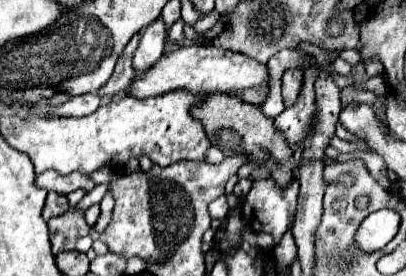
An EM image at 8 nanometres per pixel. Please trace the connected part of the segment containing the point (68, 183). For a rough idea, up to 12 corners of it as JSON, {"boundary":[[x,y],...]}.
{"boundary":[[54,170],[36,176],[35,184],[45,190],[69,194],[89,192],[95,183],[75,171],[62,176]]}

